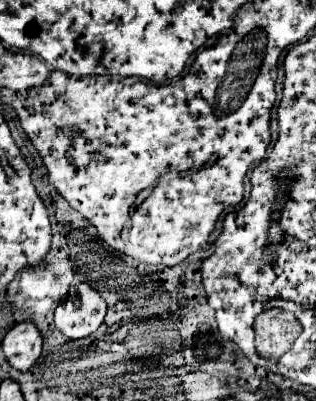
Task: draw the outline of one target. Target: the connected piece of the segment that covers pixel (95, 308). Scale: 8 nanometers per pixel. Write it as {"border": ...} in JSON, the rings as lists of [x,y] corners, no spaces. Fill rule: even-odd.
{"border":[[[81,282],[57,306],[55,328],[71,340],[87,338],[103,324],[105,310],[105,300],[89,284]]]}

